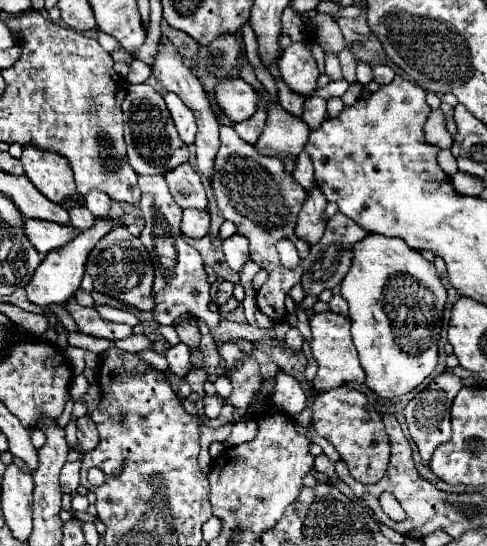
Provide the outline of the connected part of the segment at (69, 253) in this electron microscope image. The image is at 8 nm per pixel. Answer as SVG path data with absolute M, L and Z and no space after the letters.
M97 220L93 228L89 230L83 230L75 240L71 240L69 244L65 244L63 248L55 248L51 250L43 264L35 270L35 276L31 278L31 282L25 286L27 290L27 298L33 302L33 304L39 304L39 306L49 306L53 302L57 304L65 304L75 292L77 288L81 286L81 277L85 274L87 256L89 252L93 250L95 242L99 242L113 226L119 226L121 222L119 220Z

